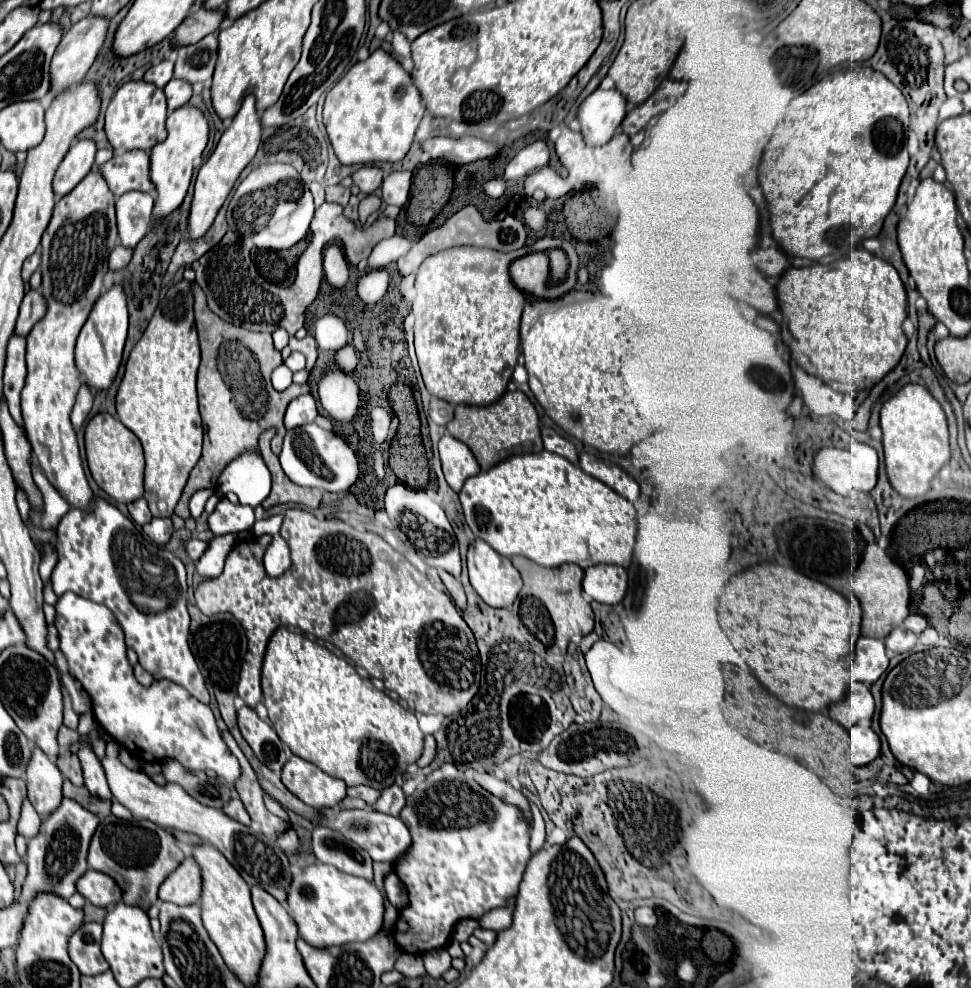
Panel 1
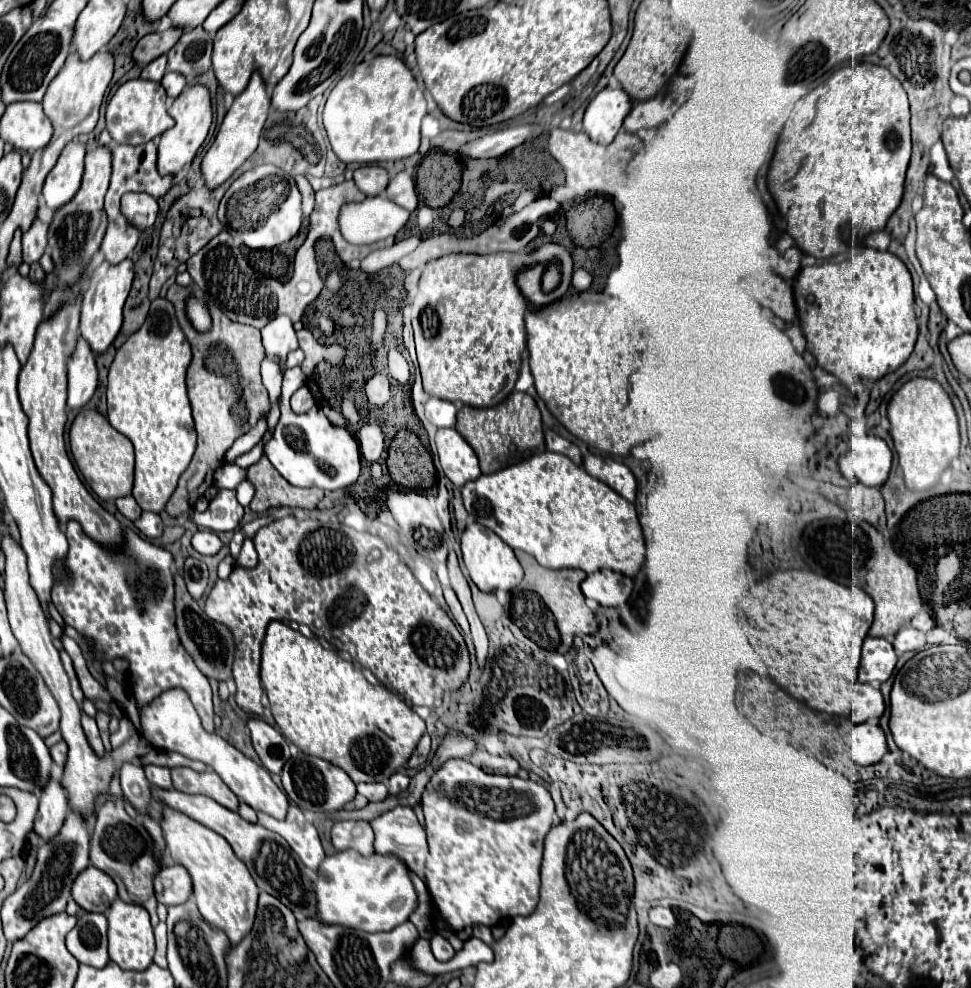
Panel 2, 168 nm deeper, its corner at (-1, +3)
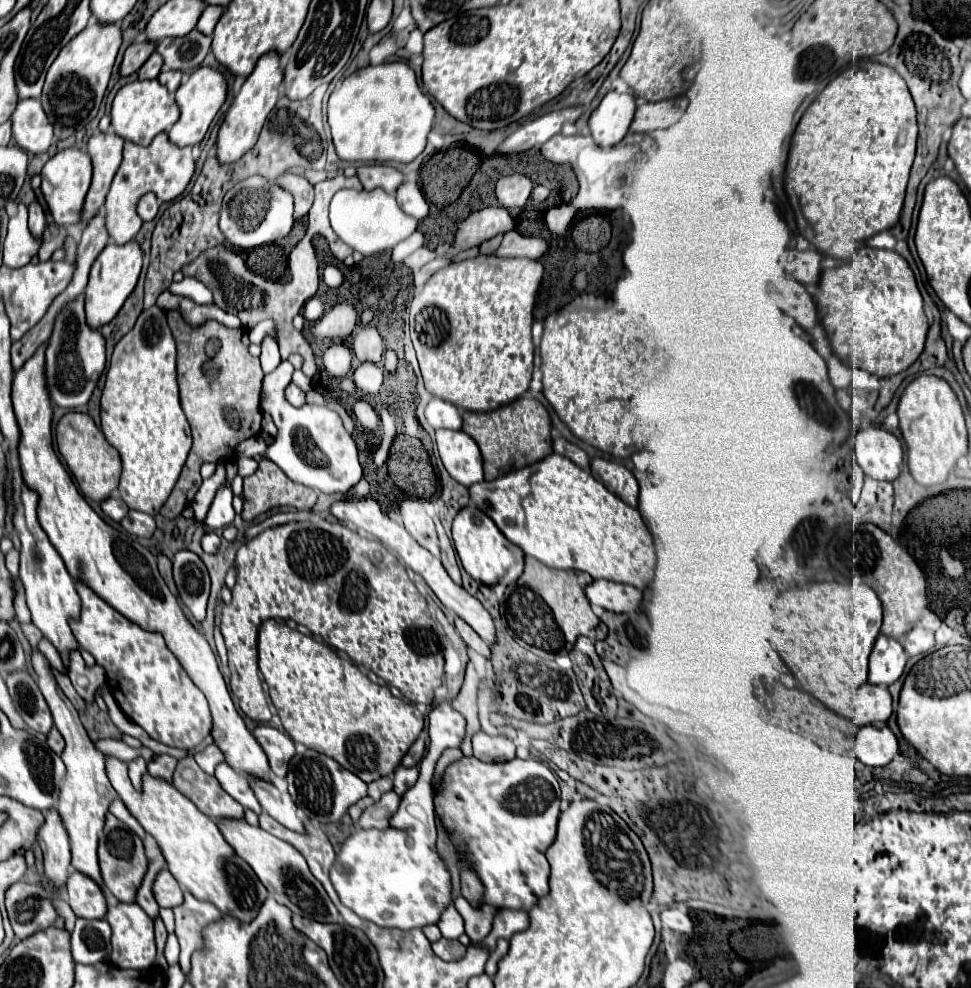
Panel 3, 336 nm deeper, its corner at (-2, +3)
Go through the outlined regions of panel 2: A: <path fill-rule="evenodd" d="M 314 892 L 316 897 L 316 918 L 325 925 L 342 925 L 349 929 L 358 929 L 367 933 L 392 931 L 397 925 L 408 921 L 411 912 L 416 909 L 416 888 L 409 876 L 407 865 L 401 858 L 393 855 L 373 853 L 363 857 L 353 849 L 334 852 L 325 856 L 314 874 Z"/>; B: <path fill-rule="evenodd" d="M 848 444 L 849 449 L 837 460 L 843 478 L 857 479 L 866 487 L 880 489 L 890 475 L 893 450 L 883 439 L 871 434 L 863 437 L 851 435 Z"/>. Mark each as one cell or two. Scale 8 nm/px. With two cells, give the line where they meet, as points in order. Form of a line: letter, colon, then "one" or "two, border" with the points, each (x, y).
A: one
B: one

